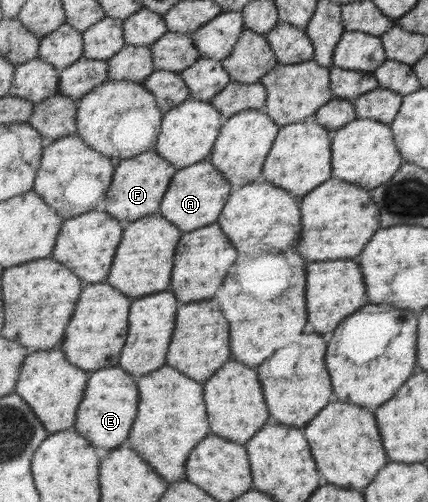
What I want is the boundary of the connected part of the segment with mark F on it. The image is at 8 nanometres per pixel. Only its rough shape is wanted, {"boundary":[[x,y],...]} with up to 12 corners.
{"boundary":[[156,149],[116,163],[105,211],[159,214],[177,169]]}

